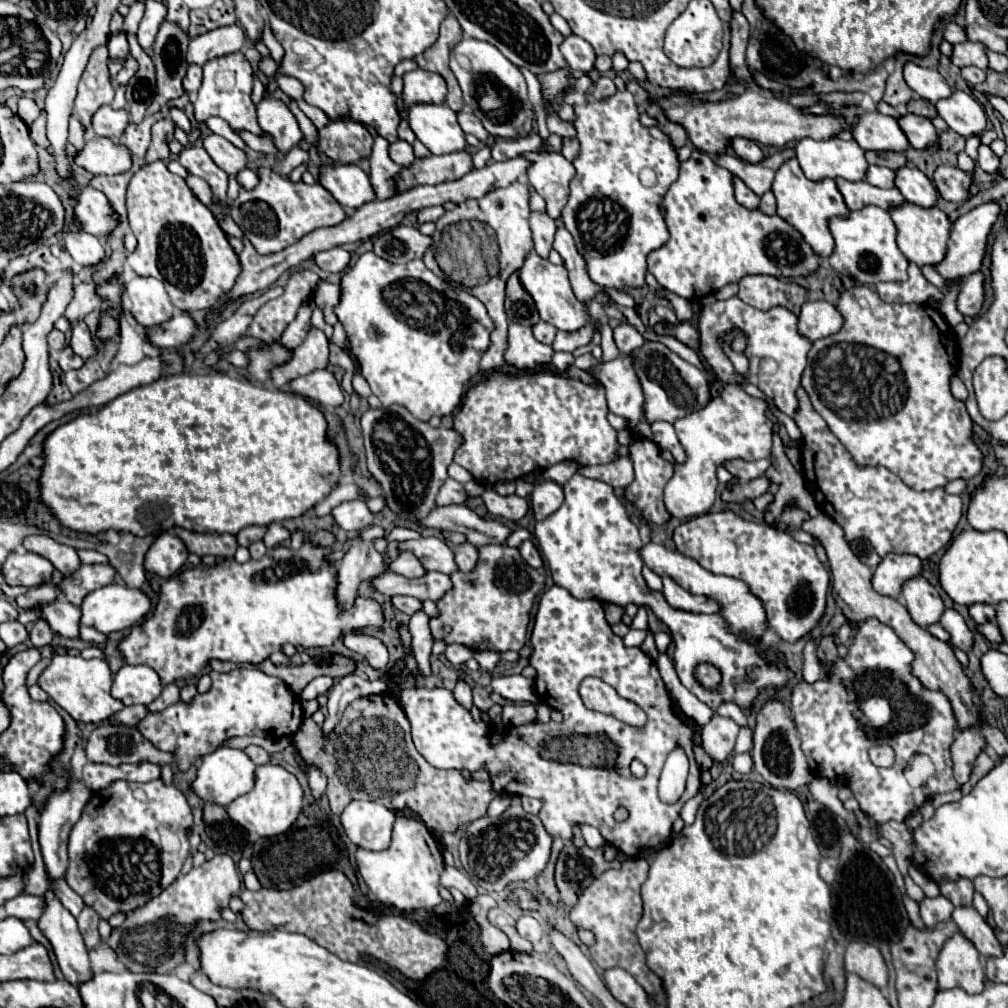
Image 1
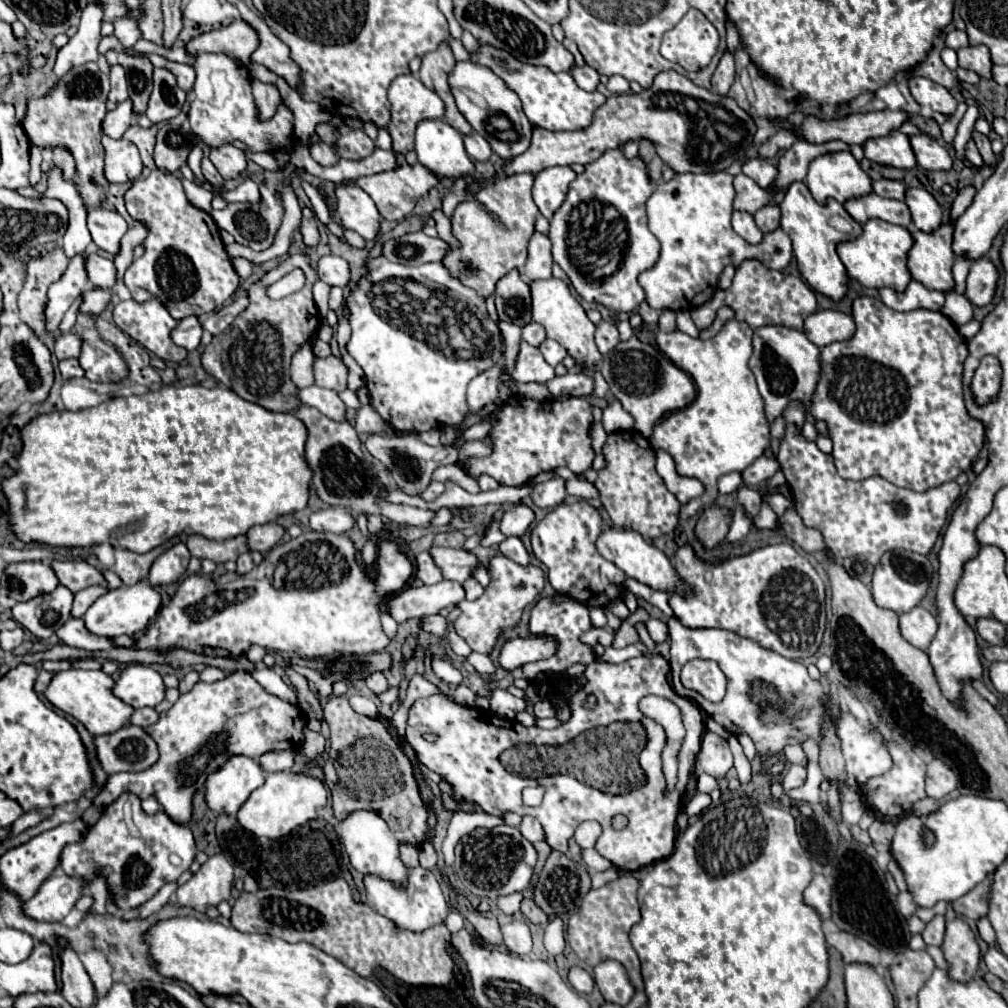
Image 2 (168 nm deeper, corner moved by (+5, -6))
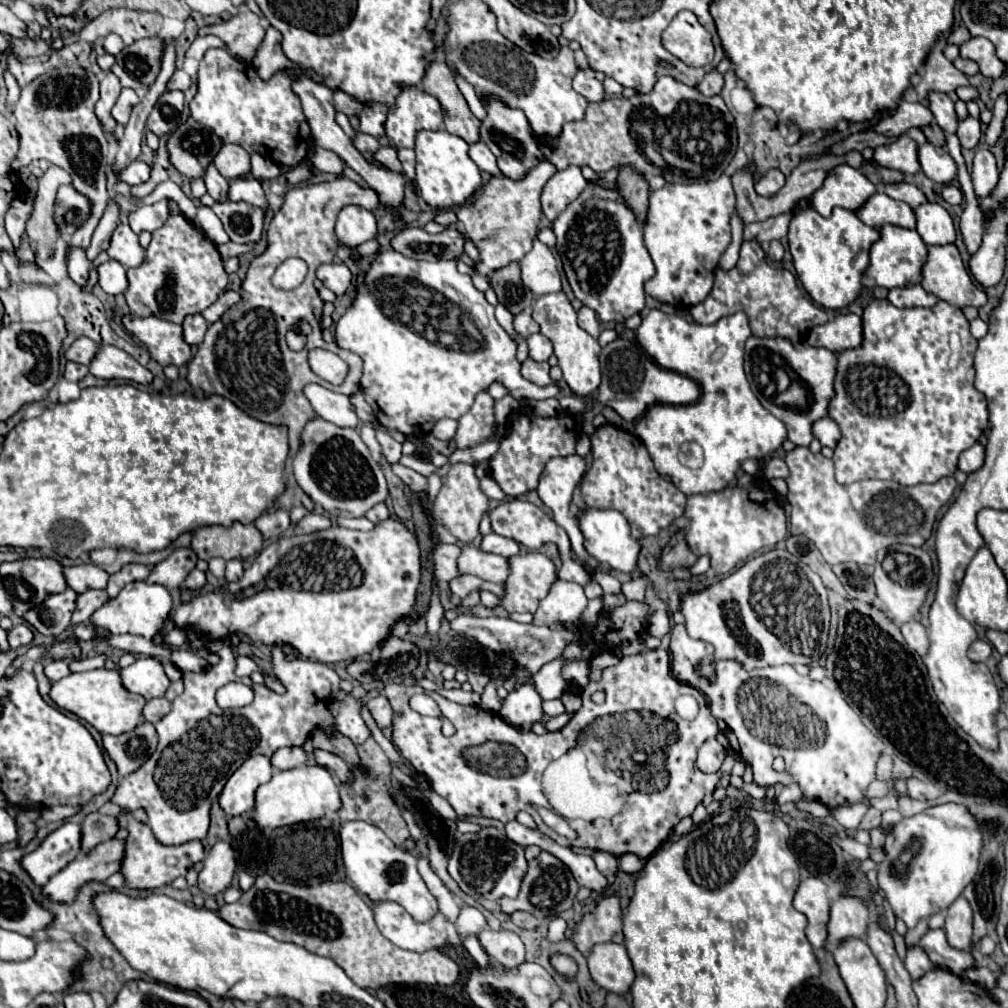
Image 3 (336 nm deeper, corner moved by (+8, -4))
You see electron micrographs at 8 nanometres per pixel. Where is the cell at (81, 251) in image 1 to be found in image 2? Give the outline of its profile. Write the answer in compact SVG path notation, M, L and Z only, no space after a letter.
M89 253L87 273L89 273L89 281L95 287L111 291L117 283L117 269L115 269L113 261L105 259L105 257L99 257L97 253Z

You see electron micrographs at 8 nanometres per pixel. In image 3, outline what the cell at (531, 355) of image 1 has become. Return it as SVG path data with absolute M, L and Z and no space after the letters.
M528 357L528 359L522 363L522 375L524 375L528 381L536 383L536 385L550 385L550 383L552 383L548 371L550 371L550 365L548 365L546 361L544 361L544 363L536 363L532 357Z

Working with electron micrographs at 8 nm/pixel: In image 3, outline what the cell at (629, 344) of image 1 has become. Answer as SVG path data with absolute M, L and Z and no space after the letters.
M582 307L582 309L578 311L578 325L580 325L584 331L588 331L594 339L600 337L602 327L600 327L600 321L598 321L598 317L596 317L596 313L594 313L592 309Z

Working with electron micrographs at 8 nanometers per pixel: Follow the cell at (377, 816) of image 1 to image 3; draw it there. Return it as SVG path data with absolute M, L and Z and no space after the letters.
M348 821L340 829L340 849L346 867L348 879L356 885L356 889L368 895L372 901L396 901L400 903L416 921L428 921L436 911L438 903L434 895L428 891L422 881L414 855L408 855L400 847L396 847L384 831L372 827L372 823L364 821Z

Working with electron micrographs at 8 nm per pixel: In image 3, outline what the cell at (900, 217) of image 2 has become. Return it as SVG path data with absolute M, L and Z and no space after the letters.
M874 193L860 209L854 211L858 215L858 219L874 229L882 227L884 223L892 223L898 227L906 227L906 229L914 229L916 227L916 219L914 219L914 211L912 207L908 207L906 203L900 203L884 193Z

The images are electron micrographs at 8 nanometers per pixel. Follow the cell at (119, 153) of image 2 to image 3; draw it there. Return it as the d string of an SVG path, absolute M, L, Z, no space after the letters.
M132 161L132 163L128 163L128 167L124 167L124 171L116 171L114 169L114 175L120 179L120 181L124 181L124 183L128 183L128 185L140 185L140 183L144 183L144 181L148 181L148 177L150 177L150 167L144 163L144 161Z

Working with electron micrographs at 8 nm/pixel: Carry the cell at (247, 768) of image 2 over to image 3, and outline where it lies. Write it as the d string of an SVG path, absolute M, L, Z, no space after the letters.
M264 755L248 757L224 785L218 803L228 817L248 815L254 809L254 791L272 779L272 763Z

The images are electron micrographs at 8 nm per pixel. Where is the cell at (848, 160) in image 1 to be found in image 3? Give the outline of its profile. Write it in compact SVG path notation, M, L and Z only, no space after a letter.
M842 163L828 171L822 187L814 191L810 203L822 217L828 217L834 207L856 211L874 193L874 183L870 183L858 169Z

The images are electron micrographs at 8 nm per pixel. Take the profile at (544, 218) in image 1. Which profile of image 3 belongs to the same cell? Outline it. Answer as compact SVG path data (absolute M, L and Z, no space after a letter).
M534 239L534 247L520 261L522 281L530 291L540 297L546 293L560 291L560 275L556 271L556 259L548 245Z

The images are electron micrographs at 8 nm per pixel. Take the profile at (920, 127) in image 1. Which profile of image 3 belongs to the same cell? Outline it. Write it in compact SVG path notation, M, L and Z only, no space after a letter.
M932 143L920 145L918 161L920 161L922 171L936 183L948 185L956 177L956 163L942 147L936 147Z

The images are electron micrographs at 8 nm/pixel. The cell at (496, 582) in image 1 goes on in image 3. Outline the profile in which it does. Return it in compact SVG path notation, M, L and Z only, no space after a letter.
M526 553L526 555L510 557L508 567L510 567L510 575L504 583L502 605L506 607L508 613L534 613L538 607L538 601L548 595L548 589L556 579L554 563L542 553Z

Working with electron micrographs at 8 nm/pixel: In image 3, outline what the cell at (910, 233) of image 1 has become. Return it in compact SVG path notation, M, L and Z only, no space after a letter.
M952 243L928 247L928 257L922 265L920 285L928 293L934 293L942 301L956 307L982 307L986 303L986 293L972 283L956 245Z

